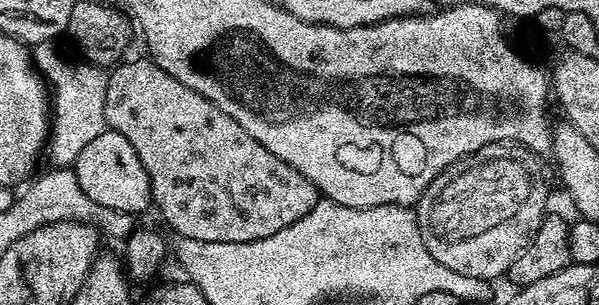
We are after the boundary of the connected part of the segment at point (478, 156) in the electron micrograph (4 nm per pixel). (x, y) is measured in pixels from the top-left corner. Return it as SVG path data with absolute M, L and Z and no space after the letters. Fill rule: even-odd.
M495 142L489 146L482 147L476 154L470 154L466 158L454 163L453 166L448 166L441 172L432 183L426 188L426 192L420 197L414 209L416 219L418 220L418 228L422 240L426 244L426 248L430 252L430 256L434 256L434 260L438 260L438 264L442 264L446 268L450 268L450 272L462 272L462 276L474 276L475 278L487 278L496 280L496 277L507 275L510 264L514 264L514 260L521 252L530 244L530 240L538 232L540 222L546 213L544 205L548 202L548 186L544 183L544 178L540 175L540 166L537 155L532 151L527 150L525 146L519 144L505 144Z

